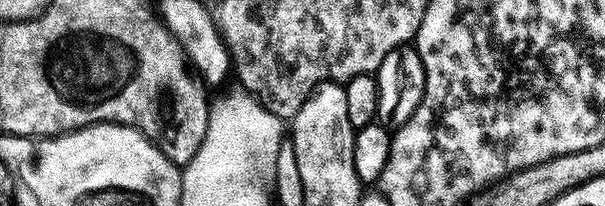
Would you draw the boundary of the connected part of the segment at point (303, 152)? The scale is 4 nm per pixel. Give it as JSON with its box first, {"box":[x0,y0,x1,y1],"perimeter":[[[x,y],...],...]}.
{"box":[290,83,355,164],"perimeter":[[[320,83],[292,119],[290,142],[295,146],[295,164],[354,164],[355,133],[347,117],[343,85]]]}

